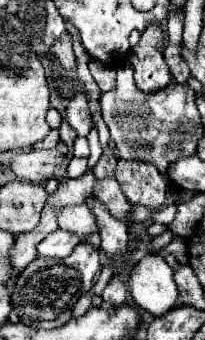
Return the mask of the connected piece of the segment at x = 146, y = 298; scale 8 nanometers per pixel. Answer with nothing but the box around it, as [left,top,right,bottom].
[128,254,178,316]

